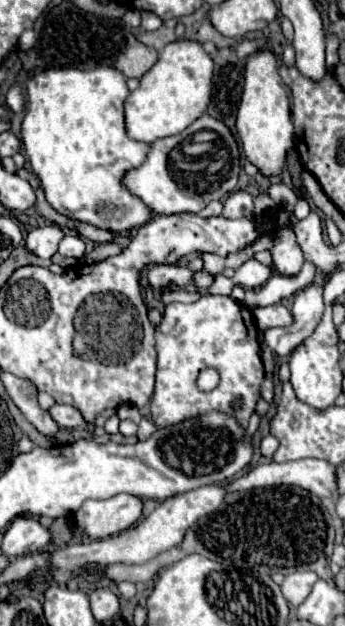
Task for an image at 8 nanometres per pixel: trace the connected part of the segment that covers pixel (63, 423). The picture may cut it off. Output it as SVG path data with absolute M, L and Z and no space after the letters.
M53 405L53 407L49 409L49 415L53 417L53 421L55 421L61 429L85 427L85 421L83 421L81 413L77 413L77 409L73 409L71 405Z

